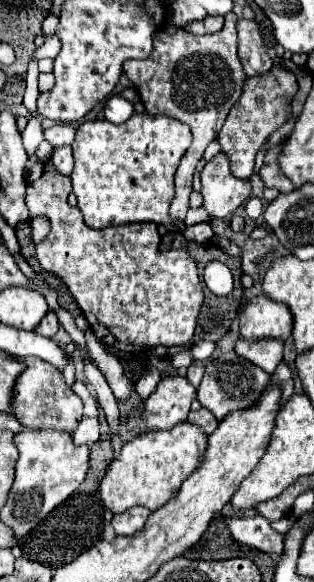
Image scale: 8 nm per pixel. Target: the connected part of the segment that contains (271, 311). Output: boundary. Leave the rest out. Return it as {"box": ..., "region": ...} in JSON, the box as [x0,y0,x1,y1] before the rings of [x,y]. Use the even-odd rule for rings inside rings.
{"box":[240,294,292,340],"region":[[[258,294],[248,300],[240,318],[240,336],[248,340],[258,338],[280,338],[286,340],[292,334],[292,312],[286,304],[268,300]]]}

